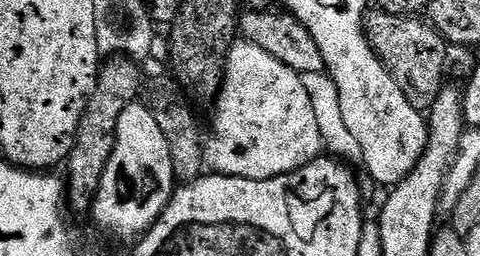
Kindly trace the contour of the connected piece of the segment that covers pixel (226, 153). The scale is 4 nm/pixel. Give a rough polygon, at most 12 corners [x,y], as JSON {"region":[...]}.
{"region":[[234,42],[210,172],[263,181],[322,154],[301,76]]}

